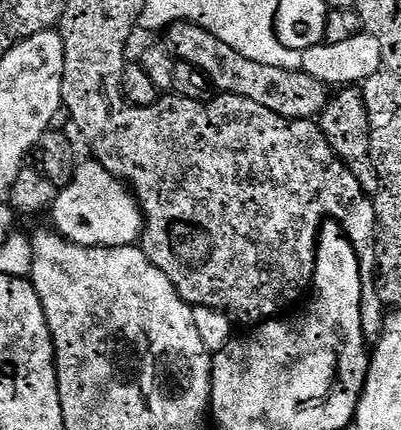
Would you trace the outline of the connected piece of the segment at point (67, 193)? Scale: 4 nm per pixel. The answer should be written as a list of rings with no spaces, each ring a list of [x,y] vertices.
[[[96,161],[82,162],[73,178],[56,192],[52,230],[84,247],[131,247],[141,238],[143,216],[132,190]]]

